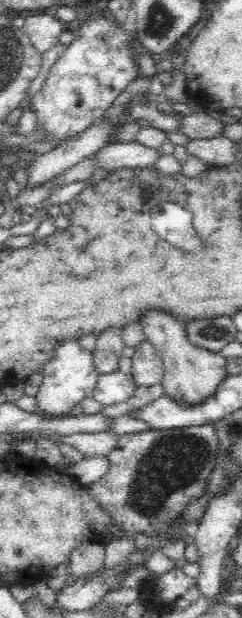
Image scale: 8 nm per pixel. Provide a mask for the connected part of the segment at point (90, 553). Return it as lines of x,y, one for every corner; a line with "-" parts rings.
97,538
81,543
71,551
67,562
70,563
70,576
89,575
103,567
105,543

